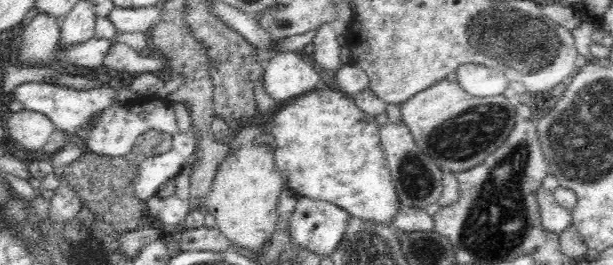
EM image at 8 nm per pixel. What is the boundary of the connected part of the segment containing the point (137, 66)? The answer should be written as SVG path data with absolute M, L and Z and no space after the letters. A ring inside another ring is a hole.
M115 38L112 41L112 47L108 49L103 58L102 65L107 66L109 70L126 72L130 76L134 76L146 72L159 72L169 64L167 58L158 54L153 57L141 56L131 46L121 43Z

